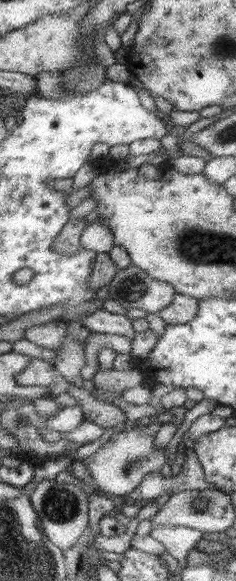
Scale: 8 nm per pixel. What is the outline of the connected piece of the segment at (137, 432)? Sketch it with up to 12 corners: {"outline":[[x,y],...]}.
{"outline":[[143,422],[118,431],[86,466],[98,490],[126,495],[166,462]]}

